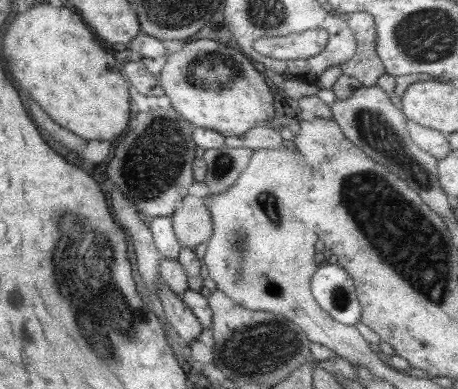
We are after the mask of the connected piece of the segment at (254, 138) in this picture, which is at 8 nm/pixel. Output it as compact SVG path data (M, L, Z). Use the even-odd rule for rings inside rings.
M267 121L257 123L245 134L226 137L226 145L231 148L250 148L257 151L261 149L276 149L282 145L283 137L279 130L274 130Z

